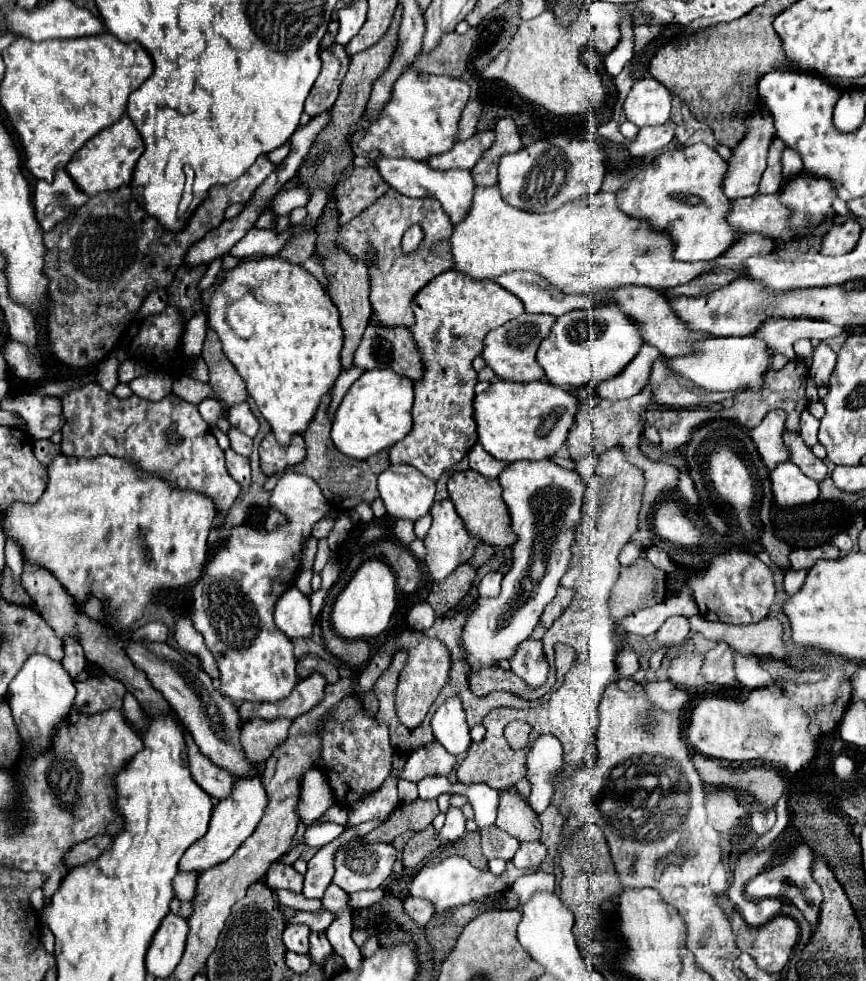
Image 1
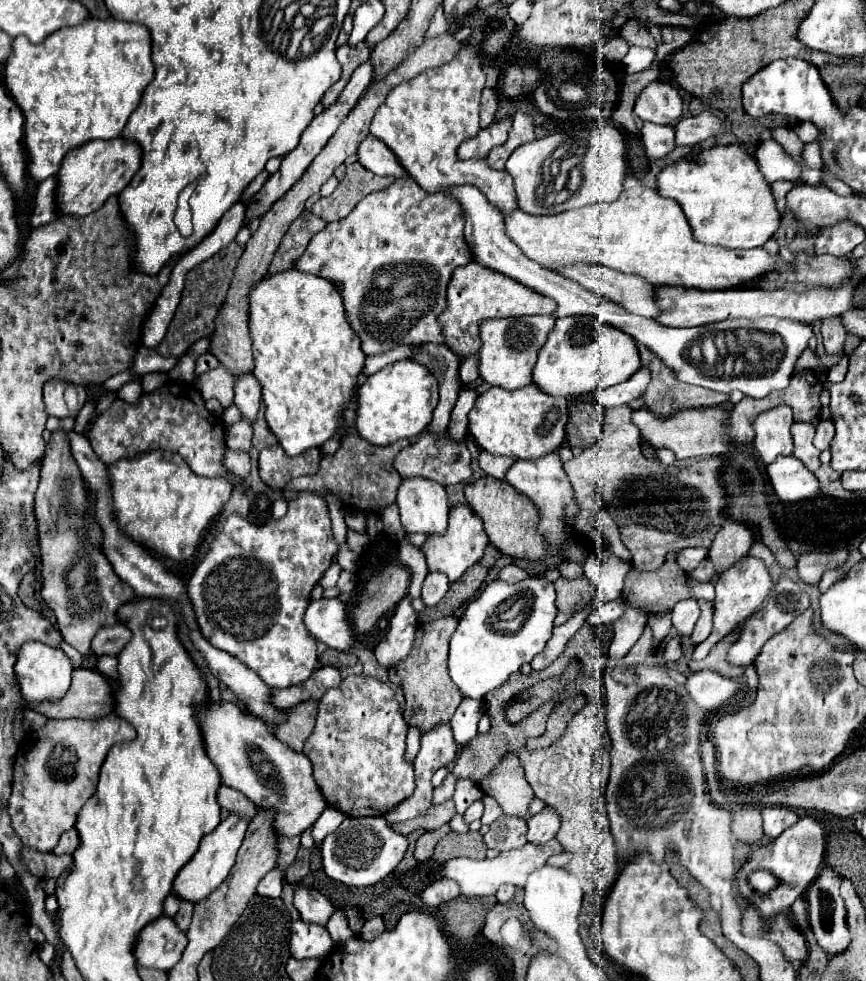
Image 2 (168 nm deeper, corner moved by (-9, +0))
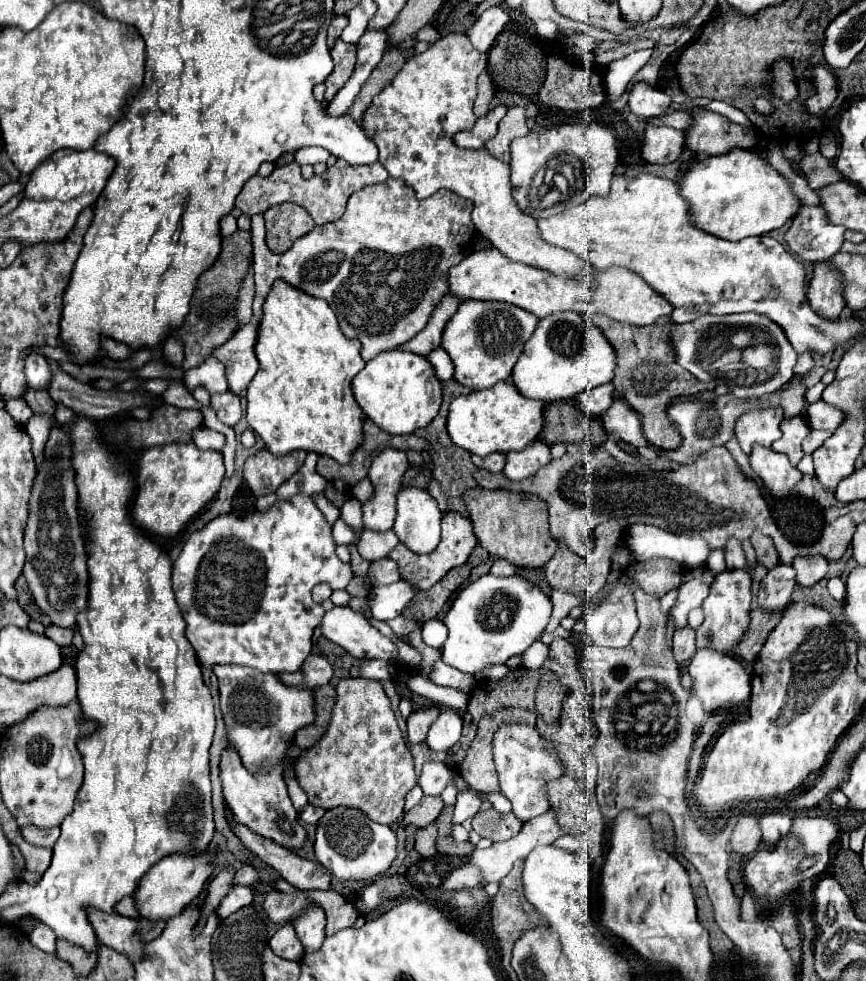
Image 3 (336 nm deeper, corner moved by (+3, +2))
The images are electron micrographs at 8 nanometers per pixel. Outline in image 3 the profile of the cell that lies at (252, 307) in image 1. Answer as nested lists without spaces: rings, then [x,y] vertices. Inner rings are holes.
[[[276,281],[262,305],[254,353],[260,361],[260,369],[248,385],[246,419],[252,431],[262,437],[266,449],[274,455],[286,455],[296,449],[316,451],[342,465],[348,463],[350,453],[362,443],[362,411],[354,401],[350,381],[360,369],[364,369],[366,361],[360,357],[360,341],[344,337],[328,303],[288,285],[286,281]]]

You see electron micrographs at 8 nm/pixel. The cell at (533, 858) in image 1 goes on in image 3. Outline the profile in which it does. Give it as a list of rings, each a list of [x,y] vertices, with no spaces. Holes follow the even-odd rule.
[[[502,725],[494,735],[494,763],[500,777],[500,789],[502,795],[506,795],[514,805],[514,815],[526,823],[550,809],[546,793],[544,793],[544,781],[560,777],[562,765],[550,749],[550,745],[540,737],[536,727],[528,725]]]

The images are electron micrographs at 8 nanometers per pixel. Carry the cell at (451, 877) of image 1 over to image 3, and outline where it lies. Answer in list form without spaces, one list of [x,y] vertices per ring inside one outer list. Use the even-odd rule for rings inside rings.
[[[548,809],[544,815],[528,821],[526,825],[522,825],[520,833],[516,837],[512,837],[510,841],[504,841],[504,843],[492,843],[488,849],[476,849],[470,857],[468,857],[468,865],[476,867],[482,875],[482,885],[486,883],[500,883],[502,877],[512,869],[512,865],[520,859],[524,859],[534,847],[538,845],[550,845],[554,843],[558,837],[566,835],[566,831],[562,831],[562,827],[558,827],[556,819],[554,819],[554,811]]]

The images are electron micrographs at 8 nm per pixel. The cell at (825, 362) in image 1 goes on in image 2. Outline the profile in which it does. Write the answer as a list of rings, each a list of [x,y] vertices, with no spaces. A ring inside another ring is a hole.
[[[832,315],[822,319],[822,339],[824,339],[824,347],[828,355],[836,355],[842,351],[844,347],[844,339],[846,339],[846,329],[842,325],[842,315]]]

